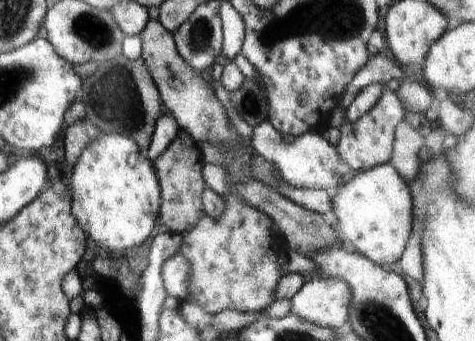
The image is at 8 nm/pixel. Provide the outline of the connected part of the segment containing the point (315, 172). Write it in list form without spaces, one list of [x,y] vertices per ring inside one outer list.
[[[265,121],[254,126],[253,138],[250,140],[255,153],[272,164],[275,163],[280,177],[292,188],[323,190],[334,197],[344,184],[360,173],[346,164],[341,156],[338,157],[336,145],[331,144],[321,132],[314,131],[296,136],[289,145],[284,143],[283,138],[284,136],[271,125],[271,122]]]

